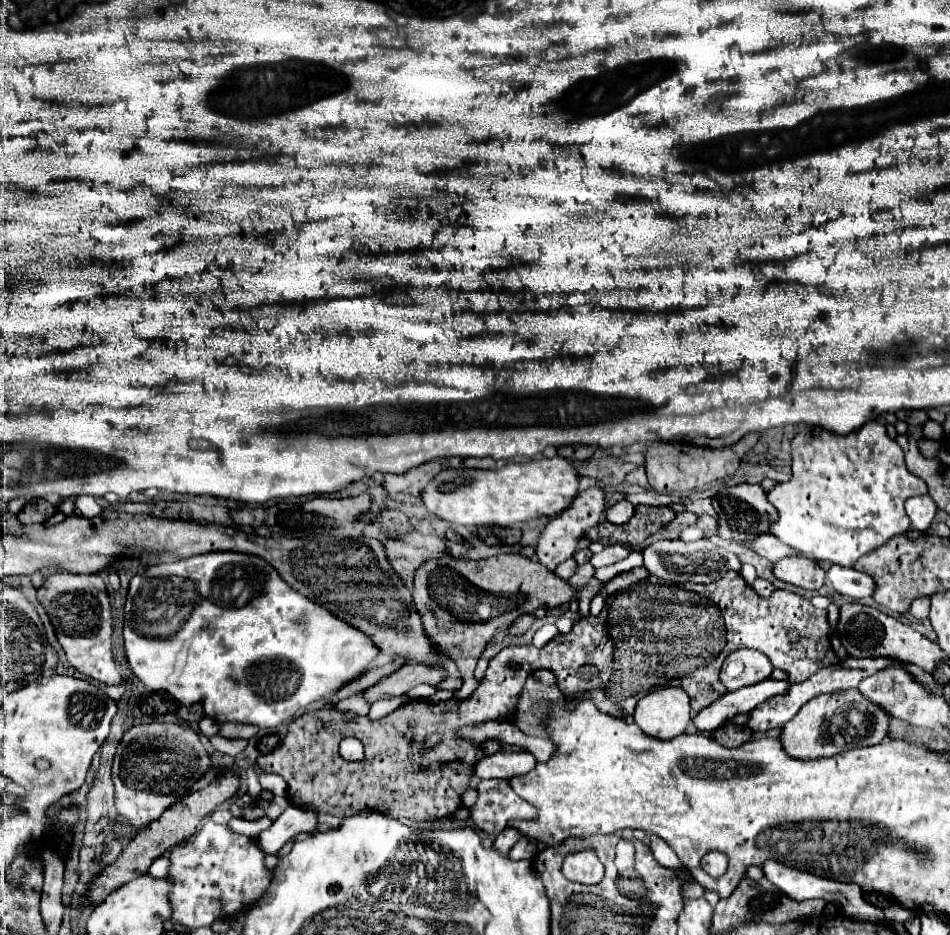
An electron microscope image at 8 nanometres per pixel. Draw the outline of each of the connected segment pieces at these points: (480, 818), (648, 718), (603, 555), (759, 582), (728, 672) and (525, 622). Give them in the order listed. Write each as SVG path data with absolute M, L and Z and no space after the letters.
M483 780L477 786L477 802L469 812L473 826L489 836L497 836L511 818L533 820L537 818L537 810L519 798L507 780Z
M661 688L637 702L635 724L647 736L671 740L683 734L691 722L689 696L681 688Z
M611 544L611 546L607 546L603 552L599 552L599 554L593 554L593 558L591 558L591 564L593 564L593 568L611 566L611 564L615 564L615 562L619 562L619 560L627 558L627 556L629 556L629 552L631 552L631 548L629 548L629 546Z
M757 578L751 584L751 587L755 590L755 592L763 597L770 596L773 590L775 590L774 585L770 581L761 578Z
M745 648L745 650L735 650L727 656L727 660L721 666L719 680L725 684L729 692L733 692L743 686L751 686L769 678L771 670L773 666L765 654Z
M525 614L525 616L517 618L517 620L511 624L511 628L509 628L509 636L523 636L523 634L531 628L533 620L535 620L535 618L533 618L531 614Z

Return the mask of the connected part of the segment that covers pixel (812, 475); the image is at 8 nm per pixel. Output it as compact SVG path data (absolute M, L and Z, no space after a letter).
M867 422L861 430L847 436L837 436L823 428L807 426L791 440L791 456L793 476L783 484L775 484L767 492L767 500L779 514L779 518L769 526L769 534L805 558L817 562L831 562L851 568L861 556L893 538L893 534L905 534L909 530L909 518L903 508L905 500L927 492L927 484L907 470L901 446L887 436L885 426L879 422Z

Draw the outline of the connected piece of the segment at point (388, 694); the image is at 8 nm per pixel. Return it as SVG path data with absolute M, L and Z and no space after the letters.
M403 664L399 670L395 670L393 674L381 678L377 684L373 684L371 688L367 688L363 692L365 700L369 704L381 700L381 698L395 698L395 696L403 696L407 694L411 688L419 686L419 684L431 684L437 686L441 680L447 678L447 670L429 670L427 666L419 666L419 664Z

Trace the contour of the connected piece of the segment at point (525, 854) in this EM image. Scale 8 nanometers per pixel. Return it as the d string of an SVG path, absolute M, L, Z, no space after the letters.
M521 838L513 848L511 848L511 852L507 854L511 860L523 860L523 858L533 858L535 856L535 852L537 852L537 842L533 842L533 840L529 840L529 838Z

